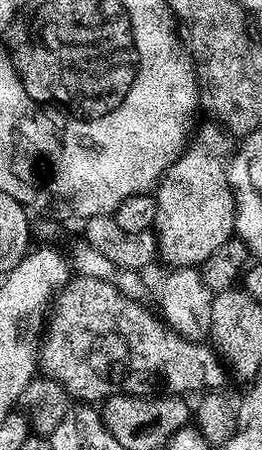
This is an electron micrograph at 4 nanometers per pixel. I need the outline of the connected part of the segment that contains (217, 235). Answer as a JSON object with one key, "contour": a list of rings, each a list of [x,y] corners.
{"contour":[[[200,124],[194,130],[193,140],[153,189],[153,232],[157,242],[157,257],[167,267],[202,266],[203,261],[213,255],[213,251],[228,244],[233,237],[235,204],[232,190],[227,190],[227,165],[222,161],[222,157],[230,153],[232,156],[233,137],[222,125],[210,124]]]}

